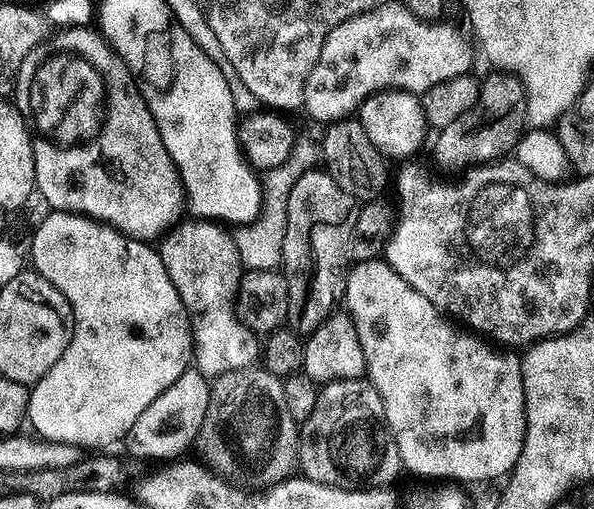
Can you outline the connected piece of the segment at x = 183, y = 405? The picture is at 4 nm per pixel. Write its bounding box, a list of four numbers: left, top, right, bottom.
[127,368,210,463]

